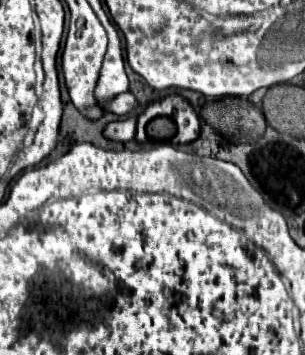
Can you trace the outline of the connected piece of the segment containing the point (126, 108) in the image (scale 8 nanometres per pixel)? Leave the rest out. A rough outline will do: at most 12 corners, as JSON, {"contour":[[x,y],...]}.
{"contour":[[122,93],[108,109],[114,115],[128,115],[138,107],[132,93]]}

